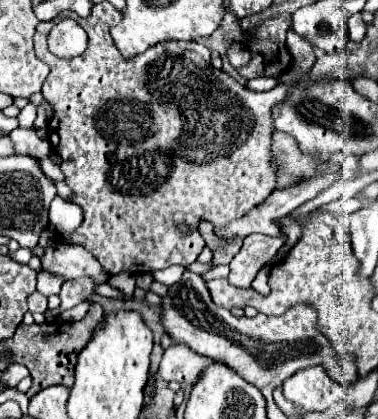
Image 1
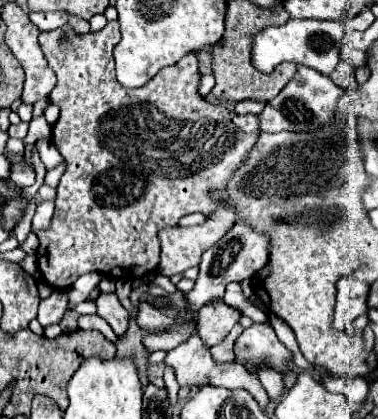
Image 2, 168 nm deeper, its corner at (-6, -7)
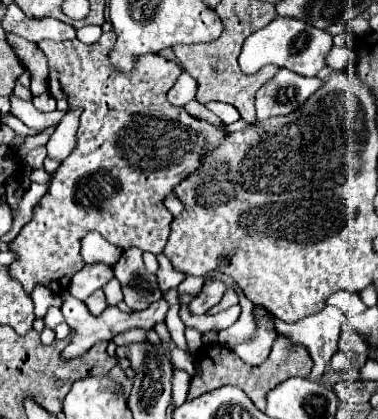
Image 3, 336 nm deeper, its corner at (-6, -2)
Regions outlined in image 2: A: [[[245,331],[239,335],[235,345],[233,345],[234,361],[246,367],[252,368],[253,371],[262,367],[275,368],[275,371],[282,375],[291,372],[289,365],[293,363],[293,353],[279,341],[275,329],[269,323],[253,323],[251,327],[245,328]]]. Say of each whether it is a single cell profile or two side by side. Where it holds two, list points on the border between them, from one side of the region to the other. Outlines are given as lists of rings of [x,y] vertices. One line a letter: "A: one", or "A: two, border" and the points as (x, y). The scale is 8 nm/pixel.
A: one

